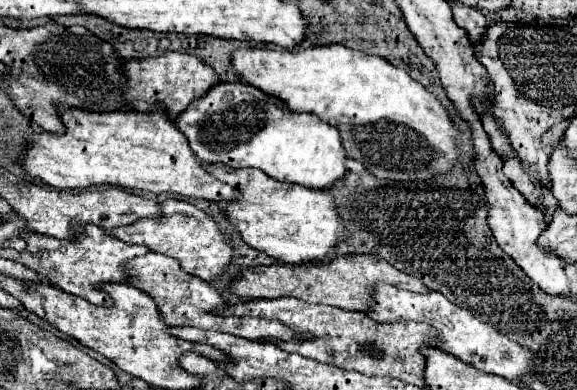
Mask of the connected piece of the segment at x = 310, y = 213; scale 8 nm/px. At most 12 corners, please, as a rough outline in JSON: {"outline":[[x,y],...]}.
{"outline":[[236,170],[220,208],[250,248],[324,260],[348,236],[328,190]]}

